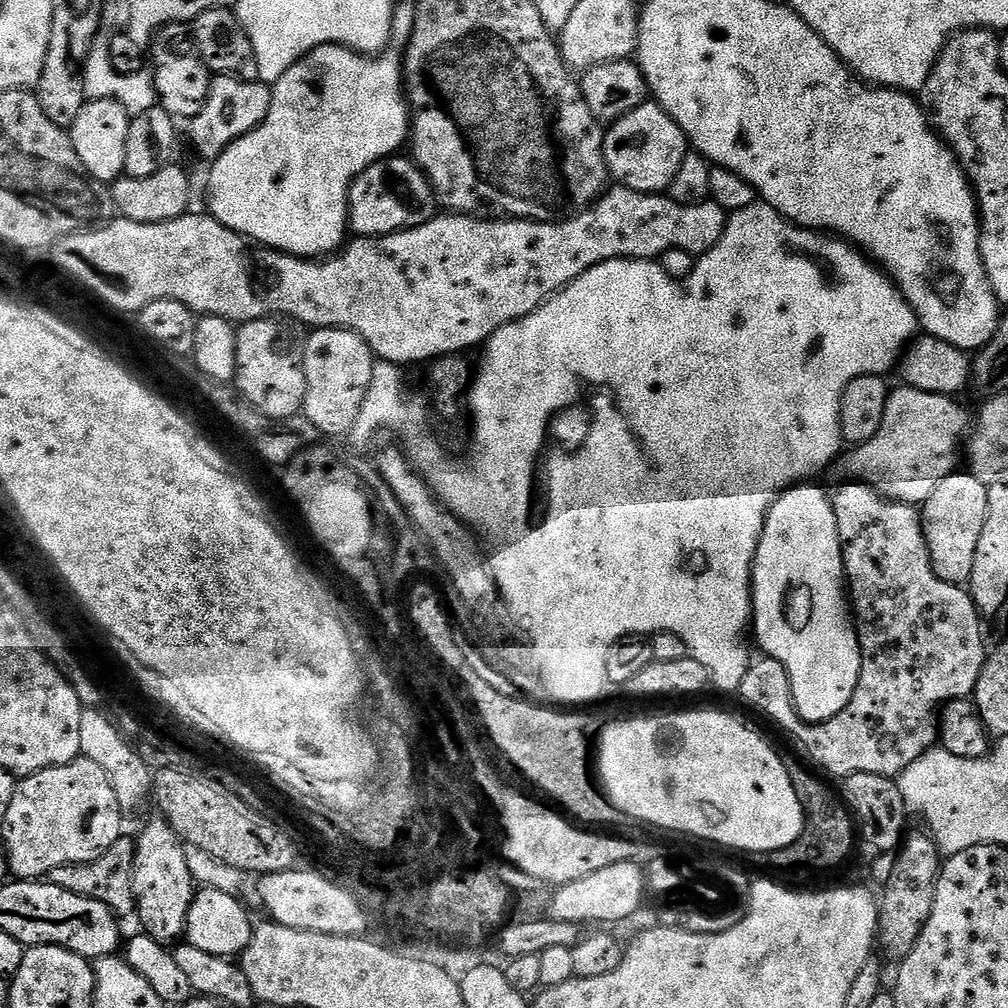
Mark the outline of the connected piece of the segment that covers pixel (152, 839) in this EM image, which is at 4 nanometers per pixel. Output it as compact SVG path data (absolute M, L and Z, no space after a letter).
M155 818L140 832L136 840L136 853L132 856L132 888L134 912L140 915L143 935L165 946L175 945L185 939L188 915L194 895L194 881L186 866L184 844L167 820Z

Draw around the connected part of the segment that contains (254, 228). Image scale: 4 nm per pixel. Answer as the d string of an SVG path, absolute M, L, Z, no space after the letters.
M323 44L306 55L272 88L272 101L270 102L270 114L250 134L234 141L229 148L214 161L211 161L212 173L208 176L208 208L207 211L222 226L233 228L235 232L249 234L248 232L260 232L261 245L277 252L286 252L290 256L302 256L305 258L327 258L337 251L345 243L344 235L349 235L348 222L348 195L352 189L352 183L377 160L387 160L389 156L399 153L400 147L405 147L410 136L410 105L406 99L404 90L404 70L402 56L399 51L385 50L379 54L361 54L353 52L351 48L343 48L341 44Z

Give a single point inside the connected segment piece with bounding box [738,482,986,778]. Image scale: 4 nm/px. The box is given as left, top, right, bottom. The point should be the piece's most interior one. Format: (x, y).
(921, 645)

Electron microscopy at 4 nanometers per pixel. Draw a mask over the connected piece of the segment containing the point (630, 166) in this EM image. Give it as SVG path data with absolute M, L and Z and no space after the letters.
M655 102L639 104L630 114L615 121L604 134L604 161L608 175L619 187L635 192L667 193L682 158L690 150L684 131L666 114L666 110Z

